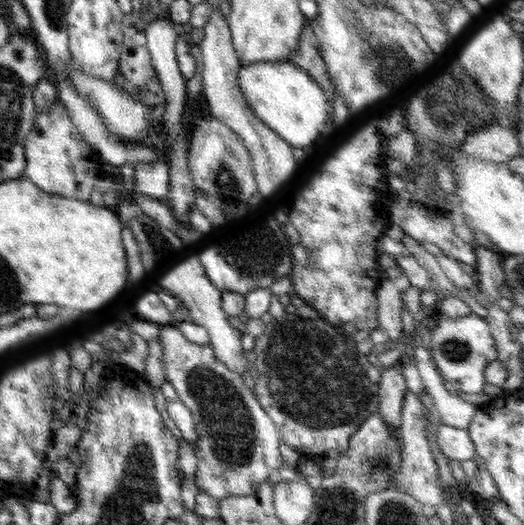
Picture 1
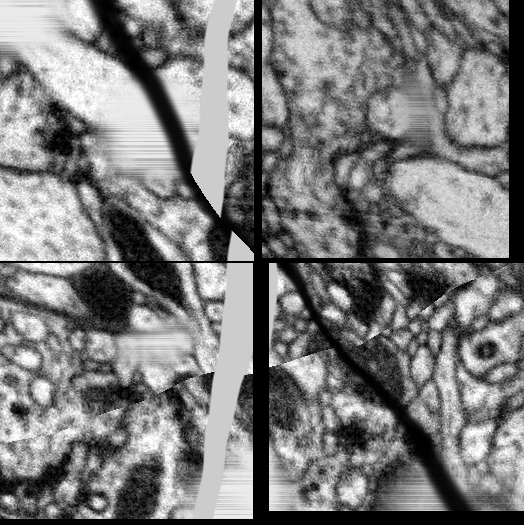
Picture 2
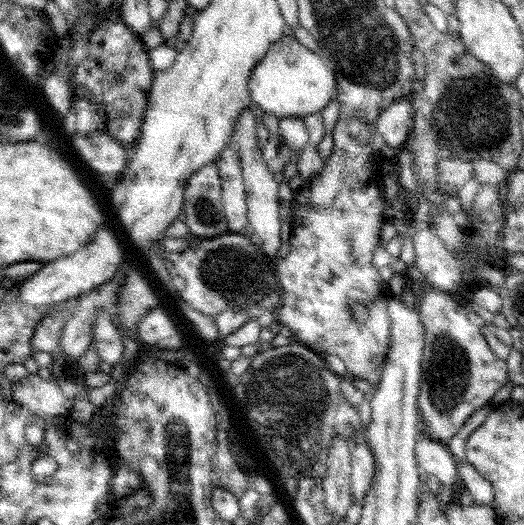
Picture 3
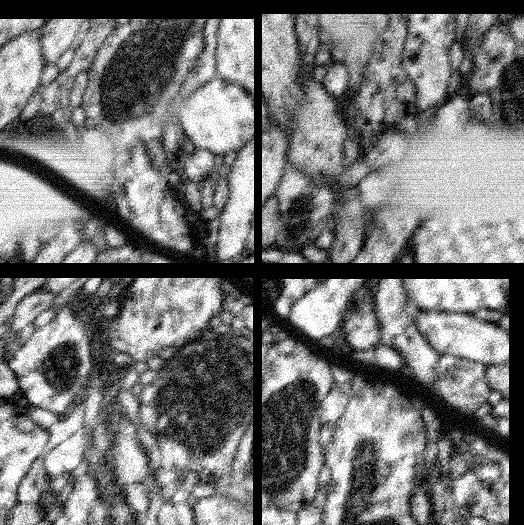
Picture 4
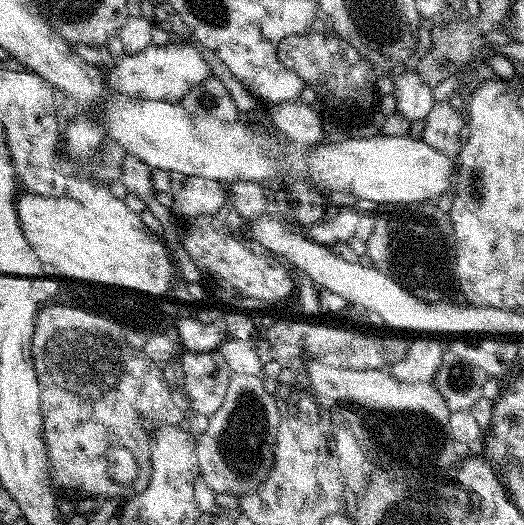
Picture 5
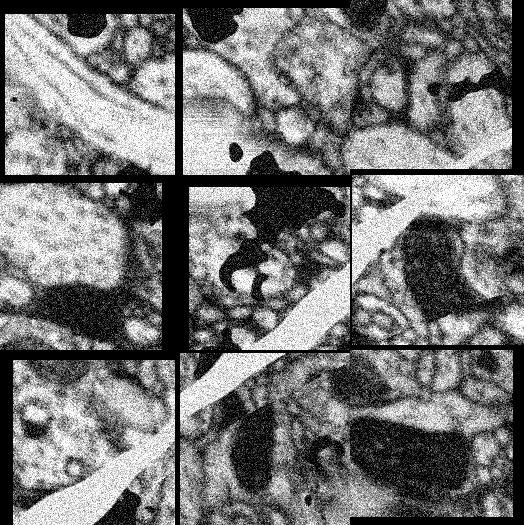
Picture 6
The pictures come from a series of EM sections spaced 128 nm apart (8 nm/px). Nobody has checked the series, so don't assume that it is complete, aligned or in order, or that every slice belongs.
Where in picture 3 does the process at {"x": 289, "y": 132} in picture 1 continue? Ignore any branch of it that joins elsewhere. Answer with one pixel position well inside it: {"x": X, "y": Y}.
{"x": 289, "y": 83}

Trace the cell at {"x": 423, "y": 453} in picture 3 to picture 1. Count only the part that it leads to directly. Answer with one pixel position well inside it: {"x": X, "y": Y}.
{"x": 454, "y": 442}

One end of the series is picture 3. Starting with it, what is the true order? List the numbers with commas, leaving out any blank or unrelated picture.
3, 4, 1, 2, 6, 5

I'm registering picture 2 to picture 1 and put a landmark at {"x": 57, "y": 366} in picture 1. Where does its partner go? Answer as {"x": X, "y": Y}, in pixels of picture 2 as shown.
{"x": 53, "y": 387}

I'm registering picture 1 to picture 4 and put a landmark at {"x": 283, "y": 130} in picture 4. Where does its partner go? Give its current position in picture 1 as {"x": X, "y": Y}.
{"x": 240, "y": 112}

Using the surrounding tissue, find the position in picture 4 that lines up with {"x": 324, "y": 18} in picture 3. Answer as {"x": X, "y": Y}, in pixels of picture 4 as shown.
{"x": 175, "y": 50}

